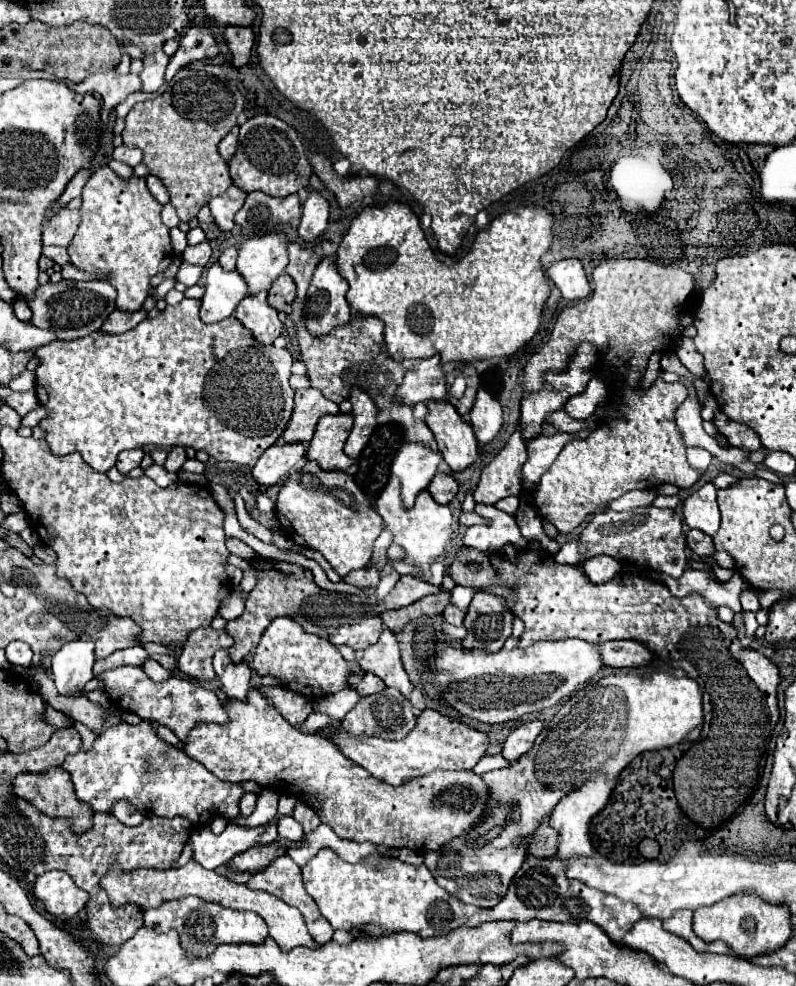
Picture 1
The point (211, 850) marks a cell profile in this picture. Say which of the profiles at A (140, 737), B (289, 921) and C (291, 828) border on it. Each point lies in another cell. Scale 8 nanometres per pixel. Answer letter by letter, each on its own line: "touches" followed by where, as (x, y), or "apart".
A: touches (200, 825)
B: touches (202, 865)
C: touches (279, 820)

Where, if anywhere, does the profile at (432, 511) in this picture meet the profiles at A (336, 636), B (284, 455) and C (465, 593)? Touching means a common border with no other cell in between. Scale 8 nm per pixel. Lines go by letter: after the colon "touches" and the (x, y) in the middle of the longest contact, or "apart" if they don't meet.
A: touches (420, 578)
B: apart
C: apart

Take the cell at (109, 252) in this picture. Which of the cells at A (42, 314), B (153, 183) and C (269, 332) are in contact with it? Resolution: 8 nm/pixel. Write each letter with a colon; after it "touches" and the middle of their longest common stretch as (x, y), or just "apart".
A: touches (115, 292)
B: touches (152, 193)
C: apart

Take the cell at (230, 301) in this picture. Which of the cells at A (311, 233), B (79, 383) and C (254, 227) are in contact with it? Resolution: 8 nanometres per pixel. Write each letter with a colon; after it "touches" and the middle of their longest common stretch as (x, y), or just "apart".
A: apart
B: touches (207, 322)
C: apart

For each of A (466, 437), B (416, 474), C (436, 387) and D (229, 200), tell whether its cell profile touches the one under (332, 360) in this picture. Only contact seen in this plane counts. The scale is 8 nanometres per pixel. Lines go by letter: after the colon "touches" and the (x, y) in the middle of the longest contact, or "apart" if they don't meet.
A: touches (432, 433)
B: touches (422, 443)
C: touches (398, 387)
D: apart

